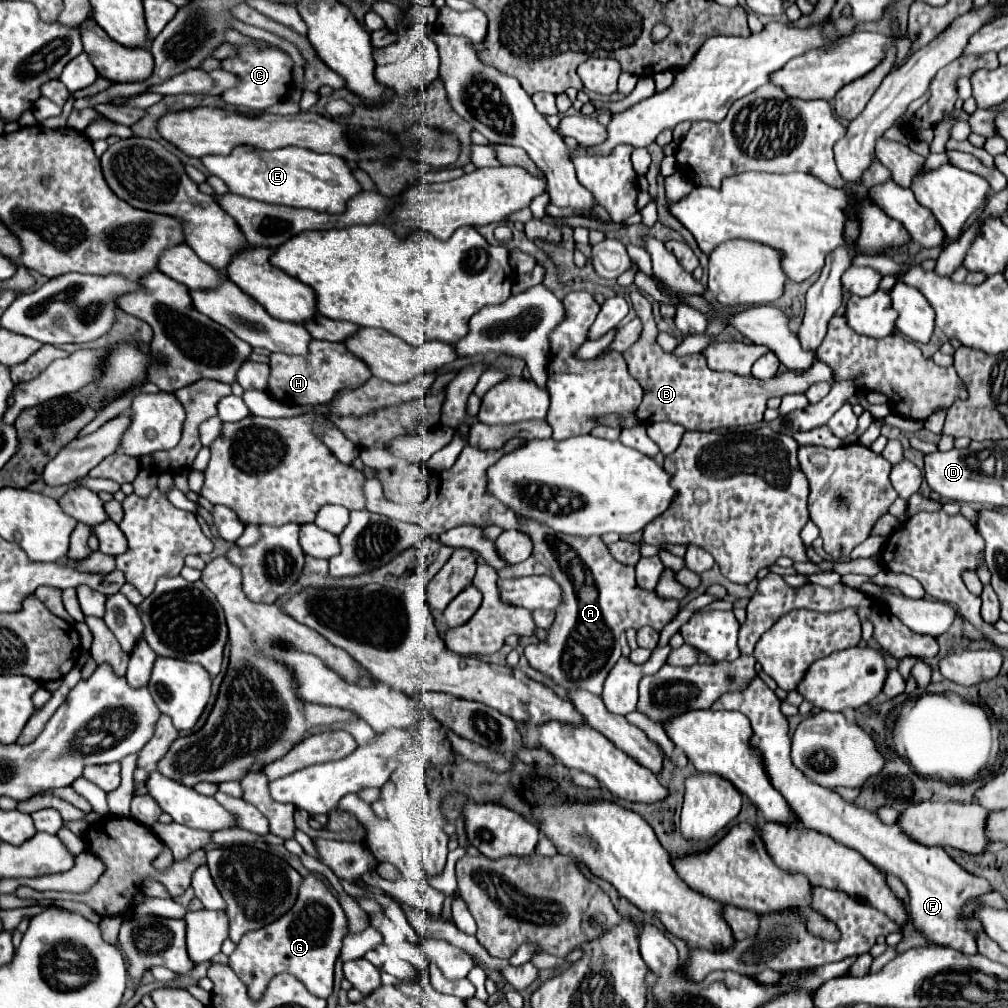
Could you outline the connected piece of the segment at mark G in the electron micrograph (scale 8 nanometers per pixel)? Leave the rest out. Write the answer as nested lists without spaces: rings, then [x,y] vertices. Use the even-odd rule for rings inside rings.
[[[309,874],[299,886],[295,906],[273,924],[267,924],[267,928],[247,932],[247,936],[239,940],[235,952],[229,956],[229,966],[245,982],[253,1000],[259,1000],[269,980],[281,972],[297,976],[315,996],[329,998],[333,992],[335,960],[347,932],[347,916],[341,904],[317,874]]]

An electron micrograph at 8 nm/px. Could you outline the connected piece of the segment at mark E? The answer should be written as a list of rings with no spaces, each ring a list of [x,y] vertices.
[[[239,146],[229,156],[203,156],[203,164],[213,176],[219,176],[229,186],[229,192],[271,204],[341,214],[345,212],[347,202],[361,192],[359,182],[343,158],[317,154],[297,146],[271,152]]]

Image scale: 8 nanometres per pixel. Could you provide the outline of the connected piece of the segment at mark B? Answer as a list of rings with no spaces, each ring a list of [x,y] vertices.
[[[631,292],[631,304],[643,322],[643,330],[639,340],[623,352],[627,362],[627,370],[645,390],[643,402],[635,410],[635,416],[643,422],[675,422],[681,424],[685,430],[713,430],[713,428],[733,428],[733,426],[747,426],[757,424],[763,420],[763,412],[767,409],[767,402],[771,396],[785,396],[785,394],[799,394],[805,392],[815,382],[831,382],[831,368],[823,362],[815,362],[807,372],[783,372],[771,380],[757,380],[757,378],[743,378],[731,372],[715,372],[709,370],[703,354],[687,354],[675,356],[667,354],[657,344],[657,326],[653,322],[651,304],[639,292]]]

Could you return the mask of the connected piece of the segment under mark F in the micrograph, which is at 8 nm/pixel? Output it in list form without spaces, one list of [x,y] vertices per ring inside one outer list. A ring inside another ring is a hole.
[[[756,675],[745,690],[727,692],[723,694],[711,708],[713,710],[737,710],[743,712],[753,728],[753,748],[757,748],[759,758],[765,764],[765,772],[769,782],[783,794],[791,812],[797,816],[797,822],[805,828],[813,828],[831,836],[839,844],[857,850],[863,854],[871,864],[883,868],[885,872],[897,876],[909,890],[911,896],[911,924],[919,934],[925,936],[927,942],[937,946],[951,946],[965,954],[977,954],[975,946],[975,930],[981,930],[979,922],[969,914],[967,918],[959,918],[961,906],[985,892],[991,892],[991,886],[985,878],[969,874],[961,868],[941,846],[925,846],[899,830],[897,824],[889,826],[879,820],[879,816],[871,810],[859,808],[853,802],[843,800],[837,792],[821,788],[809,782],[803,772],[799,772],[789,758],[791,738],[789,738],[789,724],[787,718],[779,710],[781,700],[775,696],[773,690],[767,688],[762,679]]]

